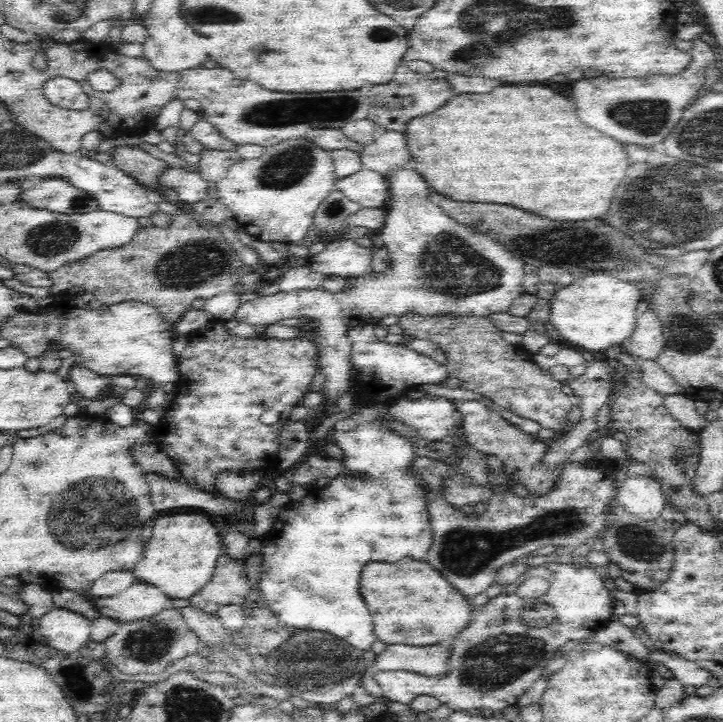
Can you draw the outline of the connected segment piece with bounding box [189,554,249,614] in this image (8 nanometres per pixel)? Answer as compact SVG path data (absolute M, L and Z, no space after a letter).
M222 554L212 580L189 599L190 607L214 614L222 606L242 606L248 598L248 589L244 560L234 560Z

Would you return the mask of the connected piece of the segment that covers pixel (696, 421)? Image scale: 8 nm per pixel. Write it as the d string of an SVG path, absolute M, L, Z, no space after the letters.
M666 395L664 405L684 428L700 433L705 427L706 418L700 405L695 400L684 395Z

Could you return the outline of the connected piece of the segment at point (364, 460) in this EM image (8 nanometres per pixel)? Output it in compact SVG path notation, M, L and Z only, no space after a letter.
M362 323L358 326L354 326L348 332L348 339L352 344L351 358L349 359L354 365L354 369L357 371L357 379L352 380L352 389L358 391L358 402L356 405L359 406L359 410L356 413L350 414L350 416L339 420L334 425L334 442L336 446L340 447L342 453L344 454L344 467L347 470L346 474L342 476L336 476L332 478L330 484L327 484L321 488L323 495L316 495L316 497L305 497L302 501L290 501L281 507L280 512L275 516L270 532L264 537L260 537L260 540L263 541L263 548L260 553L262 553L262 561L264 561L264 566L262 566L262 576L260 576L260 582L258 582L258 589L262 593L262 599L270 606L270 610L276 613L276 617L280 619L280 623L288 625L294 628L302 628L302 630L320 630L320 632L328 632L336 638L341 638L345 640L350 646L358 648L358 650L370 650L370 646L376 642L374 638L374 630L372 630L372 616L362 600L362 595L360 594L360 572L364 568L364 564L368 562L398 562L406 556L414 558L414 560L424 560L428 550L430 550L433 534L431 531L431 524L429 519L429 514L427 511L427 493L428 488L423 486L423 482L419 482L411 472L412 472L412 462L414 458L417 457L415 454L415 448L411 441L407 438L401 437L388 429L384 423L382 423L382 418L384 416L389 416L388 408L390 408L396 401L400 398L412 395L413 391L424 385L442 385L447 379L448 369L442 364L438 364L435 360L424 354L418 354L414 350L405 347L404 345L394 345L389 344L388 341L382 342L382 340L377 340L375 336L376 325L372 323Z

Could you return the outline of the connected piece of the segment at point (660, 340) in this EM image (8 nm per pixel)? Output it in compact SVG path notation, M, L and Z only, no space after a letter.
M646 310L636 322L634 334L621 344L622 352L644 360L657 360L665 350L663 325L654 311Z

